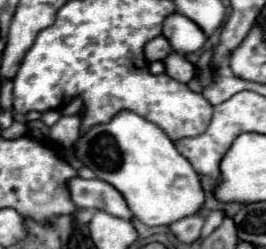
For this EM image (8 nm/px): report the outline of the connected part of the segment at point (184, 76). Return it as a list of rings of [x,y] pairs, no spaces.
[[[169,53],[165,59],[163,59],[163,65],[165,65],[165,73],[175,79],[175,81],[181,81],[181,83],[187,83],[193,75],[195,75],[195,67],[193,63],[189,63],[183,55],[179,53]]]

